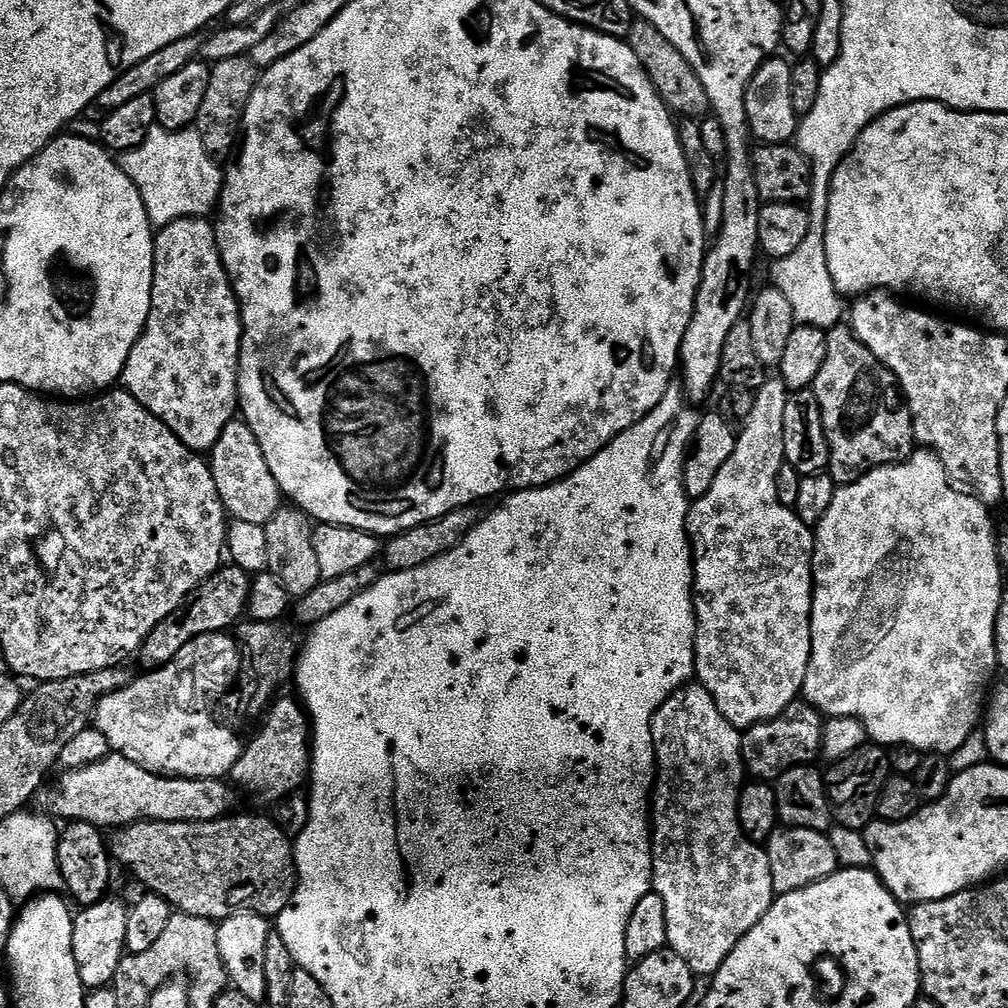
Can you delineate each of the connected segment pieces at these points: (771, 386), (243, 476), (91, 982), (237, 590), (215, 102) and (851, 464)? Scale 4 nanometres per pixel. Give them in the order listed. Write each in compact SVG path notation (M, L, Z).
M769 378L756 391L754 410L750 410L750 418L739 429L734 446L734 454L722 470L718 470L718 478L714 478L714 486L702 494L702 498L691 501L688 510L688 542L692 546L692 604L696 608L696 675L695 679L714 698L714 706L735 728L752 728L775 716L780 716L803 693L806 670L812 653L812 546L814 532L809 525L796 517L795 511L782 502L778 502L778 470L786 463L784 459L784 443L782 442L782 417L786 415L786 402L789 398L788 387L779 378Z
M233 418L222 430L218 442L210 449L212 477L218 486L218 494L224 503L224 511L232 520L267 524L282 507L282 493L270 466L266 466L266 454L258 446L258 438L243 419Z
M105 898L96 904L81 907L75 913L72 921L72 949L74 950L74 962L78 962L78 978L82 978L85 989L95 990L107 988L115 981L118 974L118 966L126 955L126 922L130 911L129 905L120 900Z
M235 566L221 567L219 572L215 572L209 580L204 580L198 587L189 594L144 640L140 647L138 660L145 664L145 669L155 670L164 664L169 664L194 638L202 634L214 634L215 632L228 632L233 626L241 623L242 617L248 611L248 599L252 589L253 577L249 573Z
M247 55L226 58L222 62L212 64L211 70L210 86L206 86L206 99L202 101L202 107L198 110L194 130L202 138L202 146L206 146L209 156L221 158L220 156L229 155L228 157L231 157L242 132L244 111L256 85L258 69L251 55Z
M837 326L827 329L826 362L822 362L822 370L818 370L818 378L812 383L811 391L818 398L818 406L822 410L822 426L826 430L828 443L829 476L838 486L852 484L861 480L875 468L885 468L887 464L900 464L911 458L917 447L912 415L896 382L896 375L865 344L853 334L851 327Z

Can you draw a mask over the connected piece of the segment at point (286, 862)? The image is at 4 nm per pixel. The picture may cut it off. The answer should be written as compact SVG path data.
M229 814L218 820L197 820L193 823L137 820L113 831L110 856L117 865L129 868L149 893L160 896L176 912L219 922L236 912L256 912L275 918L296 893L296 854L294 844L275 821L264 816Z

